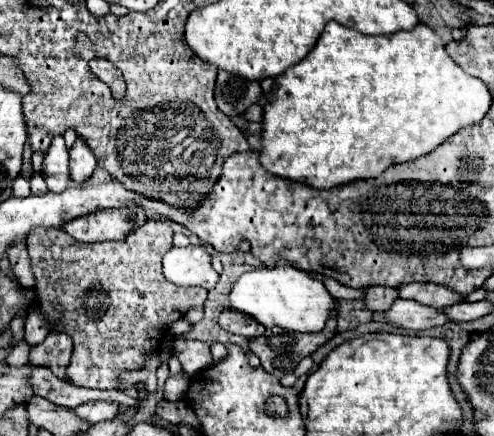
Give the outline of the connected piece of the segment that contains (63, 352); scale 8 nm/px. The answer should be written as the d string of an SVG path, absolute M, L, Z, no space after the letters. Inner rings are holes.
M51 332L39 346L31 348L29 360L35 366L49 368L57 378L67 380L63 370L69 366L71 352L73 352L71 336L67 336L63 332Z

